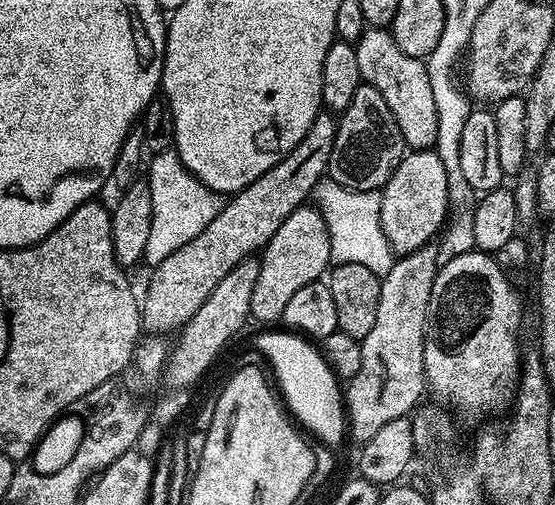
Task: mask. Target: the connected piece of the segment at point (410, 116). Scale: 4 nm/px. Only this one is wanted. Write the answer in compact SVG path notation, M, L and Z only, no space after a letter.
M367 28L363 37L354 43L357 54L357 66L361 70L361 81L374 86L385 98L389 110L393 110L393 118L397 118L397 126L403 135L404 145L411 150L431 150L436 147L438 138L439 118L437 116L437 102L433 102L433 86L429 86L429 70L423 60L413 58L397 46L390 31L385 28Z

